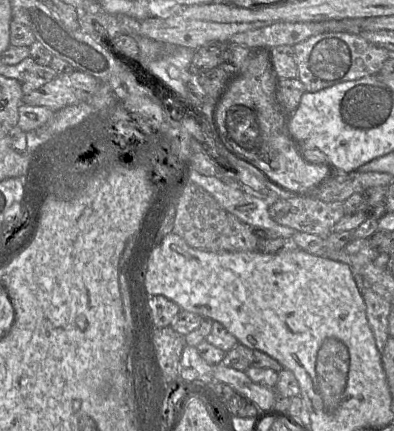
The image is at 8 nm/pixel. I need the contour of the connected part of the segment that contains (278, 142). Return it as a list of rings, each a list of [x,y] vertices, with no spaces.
[[[262,50],[259,53],[252,51],[244,73],[231,77],[227,83],[229,89],[216,112],[219,137],[223,146],[237,159],[242,160],[241,163],[253,165],[270,181],[284,182],[293,188],[307,188],[324,177],[327,169],[324,165],[305,163],[287,137],[284,131],[284,117],[273,100],[273,82],[269,71],[270,60],[269,50]]]

